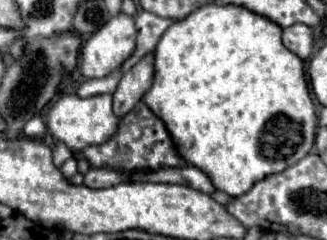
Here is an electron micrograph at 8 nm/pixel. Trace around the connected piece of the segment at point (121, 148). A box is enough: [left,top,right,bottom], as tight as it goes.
[72,101,188,171]

